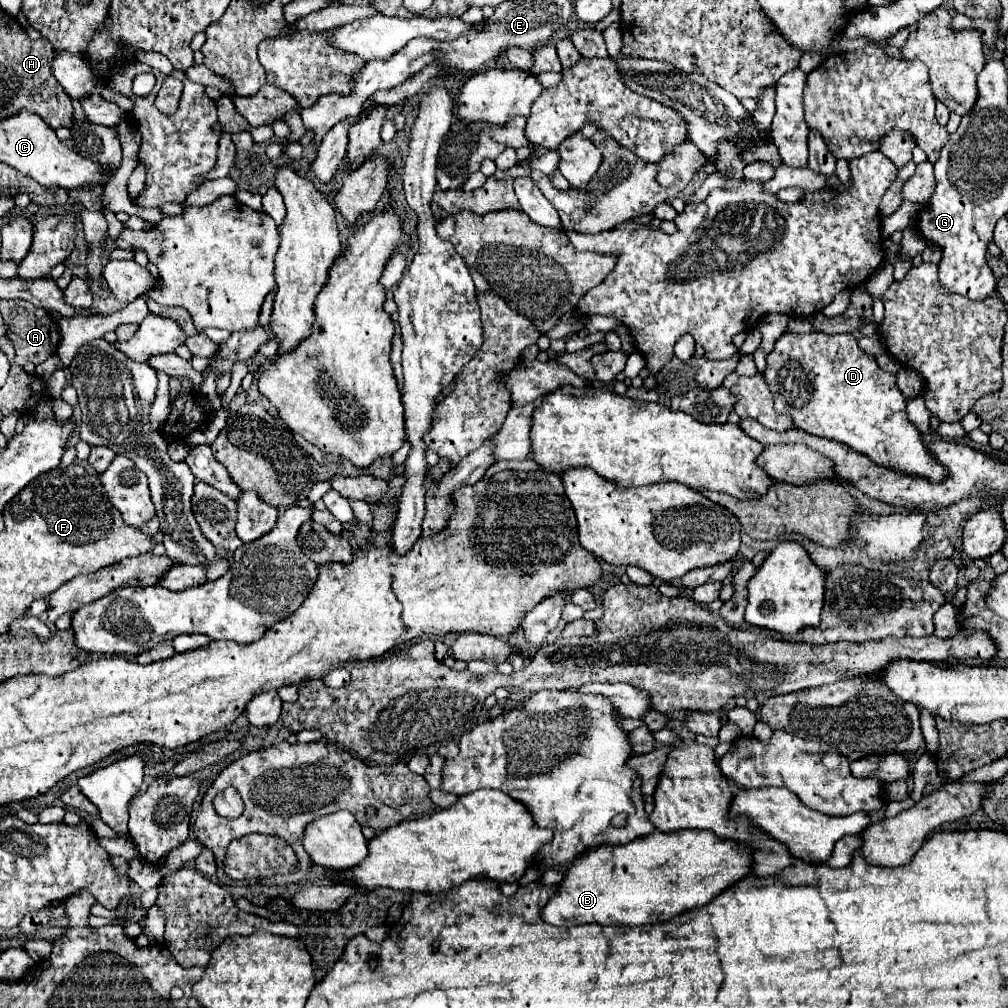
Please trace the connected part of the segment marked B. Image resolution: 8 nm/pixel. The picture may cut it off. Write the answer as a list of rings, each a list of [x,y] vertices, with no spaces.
[[[680,829],[672,833],[654,831],[620,847],[596,847],[596,851],[578,855],[566,869],[564,879],[558,883],[552,901],[544,905],[542,919],[550,925],[600,923],[618,927],[638,927],[646,923],[660,923],[688,909],[710,903],[716,895],[720,895],[720,891],[740,881],[748,873],[750,853],[746,853],[744,847],[738,847],[736,841],[724,841],[712,831],[702,829]]]

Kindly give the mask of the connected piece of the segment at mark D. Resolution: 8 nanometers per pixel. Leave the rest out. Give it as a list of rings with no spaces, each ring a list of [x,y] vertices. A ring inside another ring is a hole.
[[[784,333],[776,341],[774,351],[766,357],[762,377],[774,395],[776,411],[788,415],[796,429],[844,443],[892,471],[926,477],[932,483],[948,479],[948,471],[940,467],[936,457],[932,457],[924,435],[908,419],[908,401],[896,385],[896,375],[882,371],[876,359],[866,355],[850,333]],[[788,363],[796,363],[800,371],[780,371],[780,367],[788,367]],[[776,375],[780,375],[780,379],[806,379],[808,375],[808,381],[780,381],[784,383],[784,391],[780,391]],[[780,395],[788,395],[788,399],[800,403],[800,407],[784,403]]]

